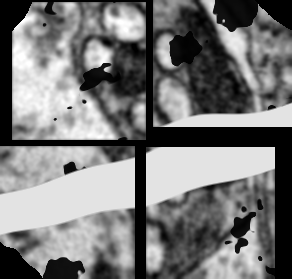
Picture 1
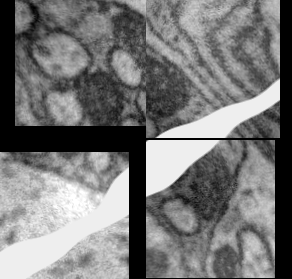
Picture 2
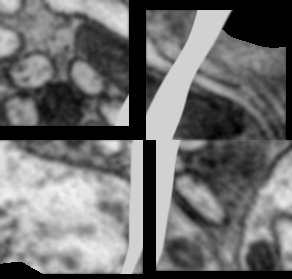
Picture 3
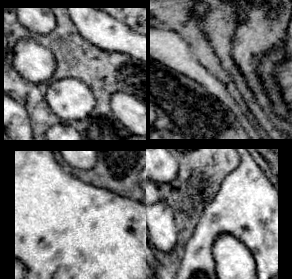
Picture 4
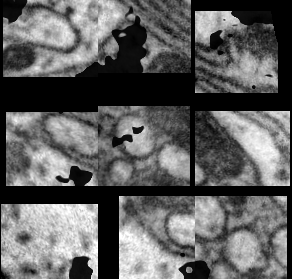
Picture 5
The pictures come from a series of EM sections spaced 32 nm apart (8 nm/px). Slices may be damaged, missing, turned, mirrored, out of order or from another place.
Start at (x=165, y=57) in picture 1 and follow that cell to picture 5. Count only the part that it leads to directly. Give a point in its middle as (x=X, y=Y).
(x=179, y=165)

